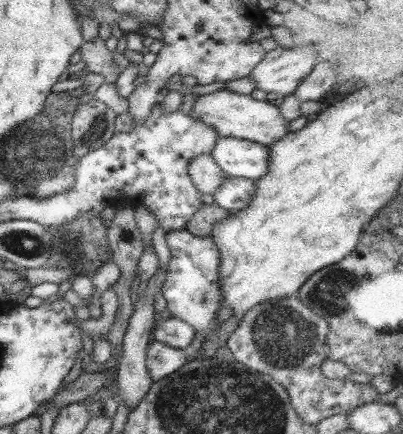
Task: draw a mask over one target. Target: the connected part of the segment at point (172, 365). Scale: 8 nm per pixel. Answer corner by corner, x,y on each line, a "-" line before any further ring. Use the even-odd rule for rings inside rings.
152,341
146,350
145,364
152,382
175,372
187,362
187,351

